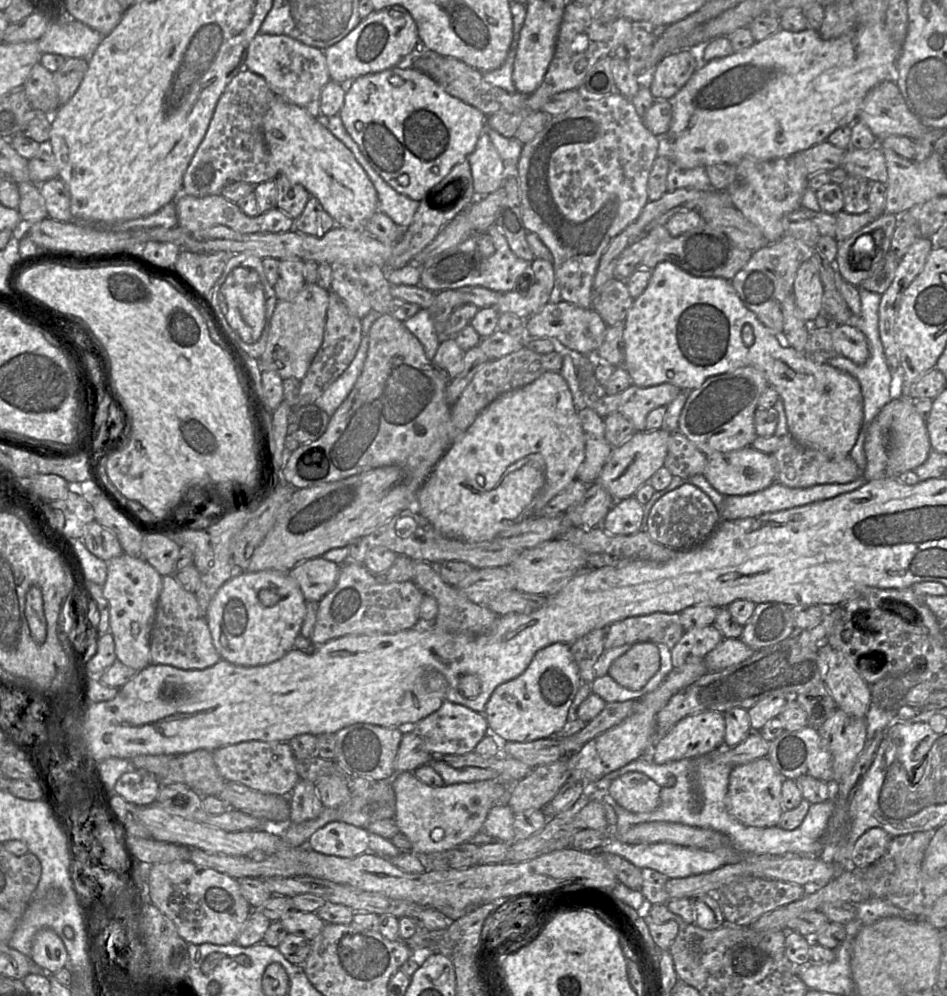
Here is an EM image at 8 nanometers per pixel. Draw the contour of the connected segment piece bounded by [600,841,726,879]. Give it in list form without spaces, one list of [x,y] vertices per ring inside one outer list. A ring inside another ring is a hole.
[[[614,841],[601,847],[600,851],[618,855],[639,869],[655,870],[668,879],[685,878],[711,872],[726,864],[723,857],[714,852],[669,843],[626,844]]]

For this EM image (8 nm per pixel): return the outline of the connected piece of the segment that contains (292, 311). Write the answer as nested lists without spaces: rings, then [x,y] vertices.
[[[305,284],[303,289],[289,301],[278,301],[267,337],[264,352],[259,358],[261,370],[278,373],[282,379],[301,380],[319,350],[324,336],[329,290],[315,284]]]

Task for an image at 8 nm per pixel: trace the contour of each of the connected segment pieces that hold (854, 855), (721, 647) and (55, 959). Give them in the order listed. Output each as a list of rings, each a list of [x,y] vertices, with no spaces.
[[[872,828],[851,847],[850,866],[866,868],[886,852],[892,838],[881,828]]]
[[[724,638],[703,661],[709,672],[717,672],[746,660],[755,652],[739,638]]]
[[[43,928],[35,934],[31,959],[45,970],[44,976],[48,976],[48,979],[64,967],[69,969],[69,956],[65,945],[50,928]]]

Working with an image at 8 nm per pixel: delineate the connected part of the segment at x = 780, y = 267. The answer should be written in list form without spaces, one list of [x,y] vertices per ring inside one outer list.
[[[784,235],[780,240],[753,251],[746,265],[731,280],[745,306],[774,334],[783,330],[781,303],[792,294],[797,270],[809,256],[810,251],[811,249],[800,240]]]

